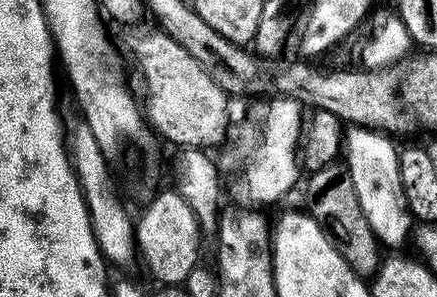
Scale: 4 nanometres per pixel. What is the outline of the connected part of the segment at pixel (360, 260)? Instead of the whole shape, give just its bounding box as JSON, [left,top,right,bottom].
[306,160,380,276]

